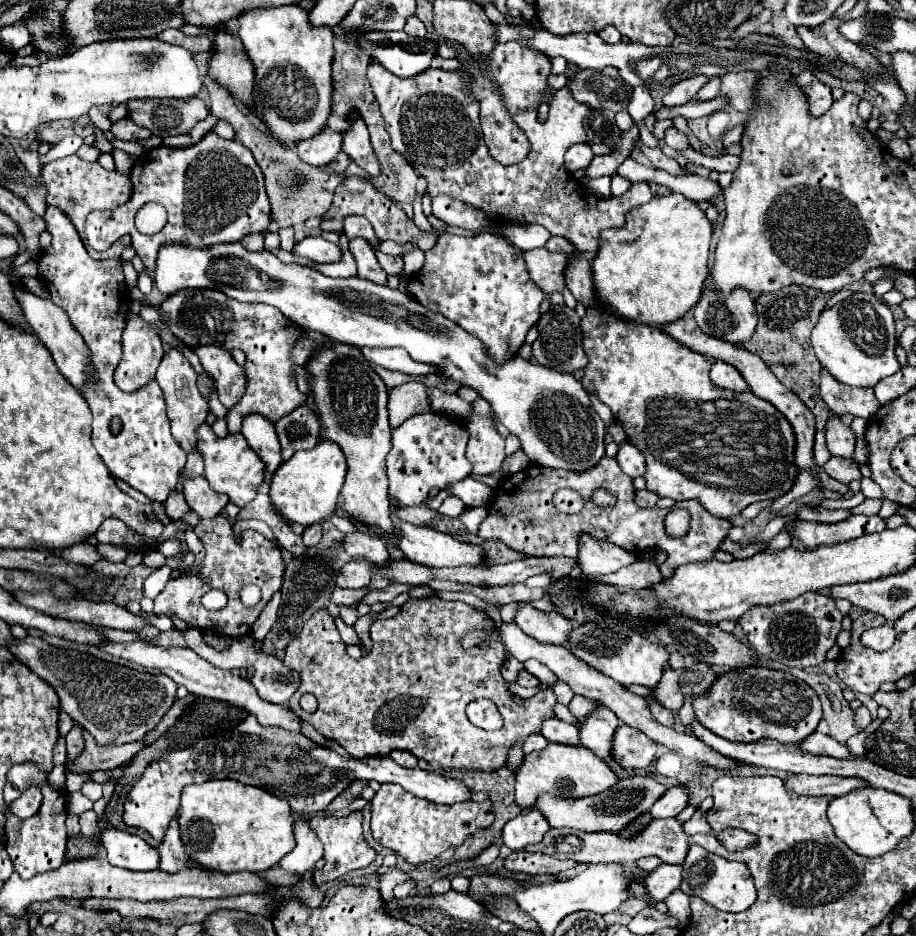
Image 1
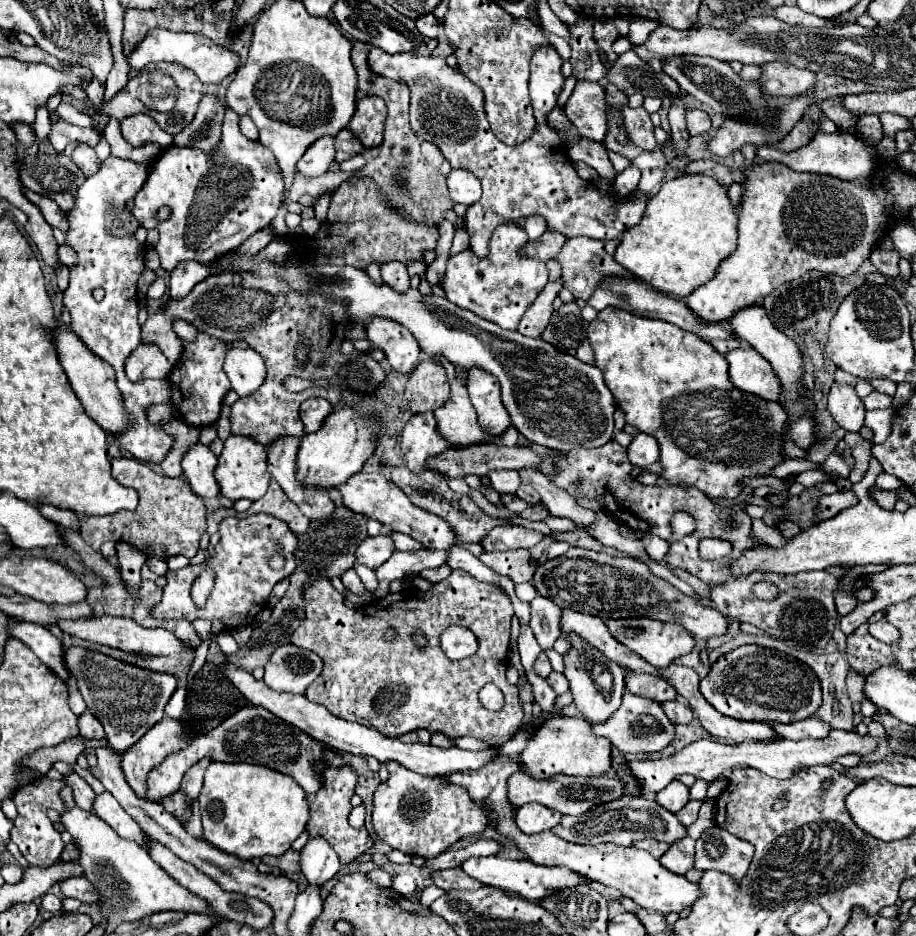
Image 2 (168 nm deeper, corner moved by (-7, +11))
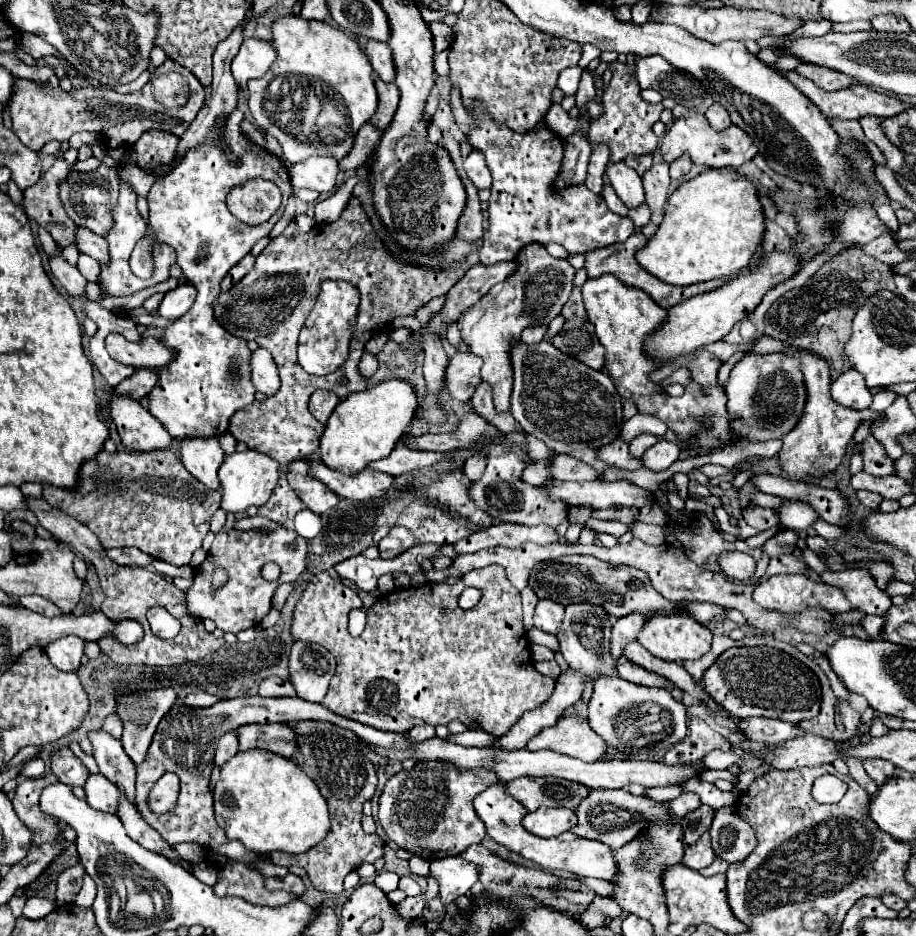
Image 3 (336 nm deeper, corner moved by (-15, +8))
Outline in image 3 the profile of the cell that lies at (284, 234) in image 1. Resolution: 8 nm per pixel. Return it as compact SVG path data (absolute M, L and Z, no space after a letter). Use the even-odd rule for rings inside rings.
M359 175L347 179L339 191L335 191L331 197L327 197L325 201L315 205L315 221L323 223L323 221L337 221L341 215L343 205L347 205L347 199L351 197L351 191L355 187L355 183L359 181Z

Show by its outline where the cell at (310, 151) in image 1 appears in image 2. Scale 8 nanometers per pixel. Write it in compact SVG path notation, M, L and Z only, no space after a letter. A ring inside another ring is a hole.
M331 136L319 138L311 148L305 152L301 162L297 162L297 170L303 172L303 176L321 176L329 170L329 166L335 160L335 142Z

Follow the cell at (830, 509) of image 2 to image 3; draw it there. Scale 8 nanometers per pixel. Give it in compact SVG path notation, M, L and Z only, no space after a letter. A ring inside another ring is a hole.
M857 491L857 499L869 509L879 509L879 503L883 501L879 493L871 493L871 491Z

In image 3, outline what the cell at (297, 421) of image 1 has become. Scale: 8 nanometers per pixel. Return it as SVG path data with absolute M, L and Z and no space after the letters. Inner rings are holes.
M315 391L311 395L311 401L309 401L309 411L313 413L313 417L319 421L319 423L327 423L329 415L333 413L333 409L339 405L339 397L337 395L331 395L327 391Z

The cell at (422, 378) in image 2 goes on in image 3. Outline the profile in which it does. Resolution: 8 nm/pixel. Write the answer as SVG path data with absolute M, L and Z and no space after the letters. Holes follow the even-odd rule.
M455 353L445 369L445 389L449 395L461 403L467 403L481 383L479 371L481 363L473 353Z

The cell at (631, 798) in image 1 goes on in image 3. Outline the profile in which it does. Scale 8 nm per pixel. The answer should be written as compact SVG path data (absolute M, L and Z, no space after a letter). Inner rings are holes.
M519 777L507 783L507 791L525 805L527 811L539 807L565 807L577 809L579 803L589 795L589 787L567 781L567 779L531 779Z

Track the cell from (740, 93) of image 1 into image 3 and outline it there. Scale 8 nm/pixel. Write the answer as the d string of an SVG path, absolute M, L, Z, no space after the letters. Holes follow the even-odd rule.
M801 63L797 65L795 69L801 77L813 81L817 87L825 89L825 91L839 91L839 89L845 89L849 85L853 85L855 81L847 75L839 75L837 71L827 71L825 67L811 67L807 63Z

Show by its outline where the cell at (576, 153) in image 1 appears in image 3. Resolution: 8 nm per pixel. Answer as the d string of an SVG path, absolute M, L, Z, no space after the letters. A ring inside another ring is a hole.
M623 161L619 163L607 163L607 169L605 169L605 175L609 177L617 197L629 207L637 207L645 201L645 191L643 191L643 185L641 185L641 177L631 169L627 167Z

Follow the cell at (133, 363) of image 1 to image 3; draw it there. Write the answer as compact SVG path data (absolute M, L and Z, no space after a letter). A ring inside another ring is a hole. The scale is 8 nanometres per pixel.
M139 367L135 371L135 375L131 375L127 381L123 381L115 387L115 393L123 395L123 397L131 397L131 399L141 399L153 391L157 379L159 379L159 375L155 369L151 369L151 367L141 369Z

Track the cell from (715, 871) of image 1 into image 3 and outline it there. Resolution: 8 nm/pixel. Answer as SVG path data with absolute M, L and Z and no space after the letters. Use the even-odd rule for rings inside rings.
M733 807L719 809L713 817L713 825L709 829L711 845L717 859L725 859L727 863L741 863L755 849L755 833L743 819L739 819Z

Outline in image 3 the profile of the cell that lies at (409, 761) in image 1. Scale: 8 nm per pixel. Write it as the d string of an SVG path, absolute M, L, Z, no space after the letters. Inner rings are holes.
M419 725L409 731L409 739L413 739L413 741L425 741L431 737L435 737L435 727L431 727L431 725Z

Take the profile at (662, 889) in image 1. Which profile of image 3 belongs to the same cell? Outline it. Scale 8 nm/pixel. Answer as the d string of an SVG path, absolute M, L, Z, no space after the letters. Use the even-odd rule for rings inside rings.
M705 831L697 843L685 847L685 855L683 855L683 859L681 859L681 865L699 871L699 869L703 869L703 867L709 867L713 861L715 861L715 853L711 851L709 833Z

